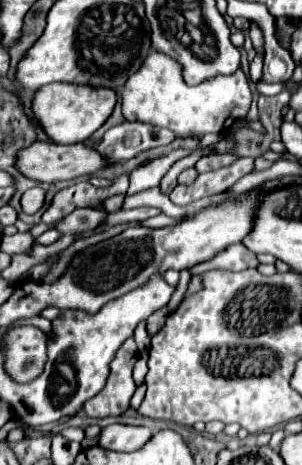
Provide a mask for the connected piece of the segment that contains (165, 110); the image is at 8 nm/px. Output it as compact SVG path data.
M150 50L138 72L128 78L128 82L120 90L120 96L122 114L126 120L168 128L180 138L200 138L210 132L222 134L222 128L228 130L234 120L246 118L252 102L252 90L242 70L236 70L236 74L230 76L210 78L210 84L188 86L182 78L178 62L156 50Z

